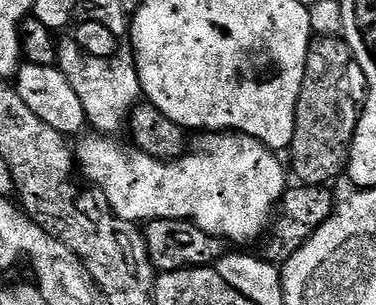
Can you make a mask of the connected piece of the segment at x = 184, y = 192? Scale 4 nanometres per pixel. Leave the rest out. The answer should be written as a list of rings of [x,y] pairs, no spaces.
[[[208,132],[200,135],[201,138],[196,144],[194,141],[193,150],[175,160],[158,160],[140,152],[134,146],[122,148],[117,142],[118,139],[110,136],[90,135],[84,135],[78,141],[80,144],[76,143],[73,148],[78,171],[81,176],[83,172],[82,179],[90,187],[99,189],[112,212],[122,220],[187,220],[224,242],[232,240],[235,243],[232,245],[235,246],[251,246],[247,244],[253,243],[259,235],[262,237],[270,229],[279,202],[289,187],[289,172],[284,161],[282,164],[275,157],[278,155],[261,142],[257,142],[257,138],[240,136],[238,132]]]

